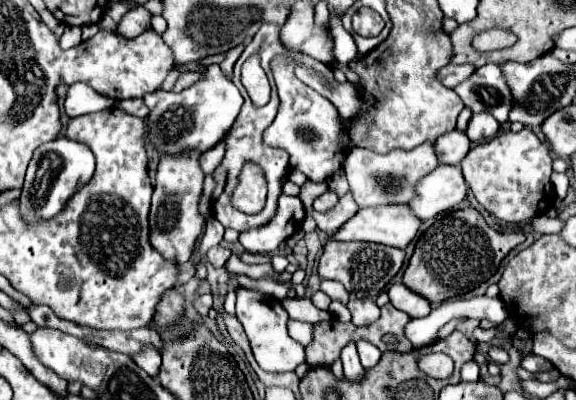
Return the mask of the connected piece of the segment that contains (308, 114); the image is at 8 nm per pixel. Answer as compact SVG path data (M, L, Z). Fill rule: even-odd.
M276 57L272 61L272 71L280 95L278 115L272 125L264 131L264 143L270 147L280 147L290 155L290 167L302 171L308 179L328 181L336 169L342 167L348 149L338 141L342 125L338 121L336 107L324 99L320 93L304 85L292 73L294 63L286 57Z

